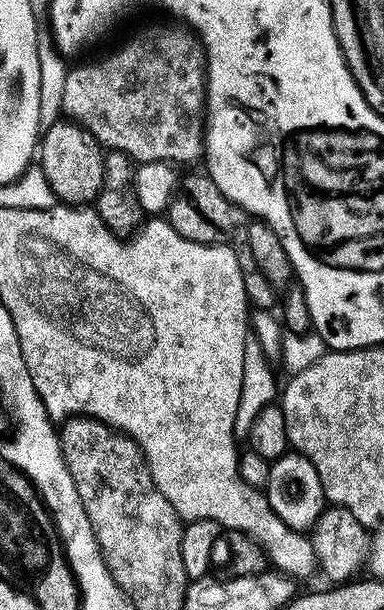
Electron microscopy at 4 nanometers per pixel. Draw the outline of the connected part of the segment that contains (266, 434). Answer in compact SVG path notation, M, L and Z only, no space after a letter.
M278 403L269 404L261 410L260 416L252 426L249 442L251 442L250 451L255 452L265 461L274 462L268 470L268 480L265 485L267 500L270 501L273 510L285 522L285 526L289 526L295 532L306 533L314 529L325 507L321 478L309 458L300 456L294 450L289 451L285 414Z

